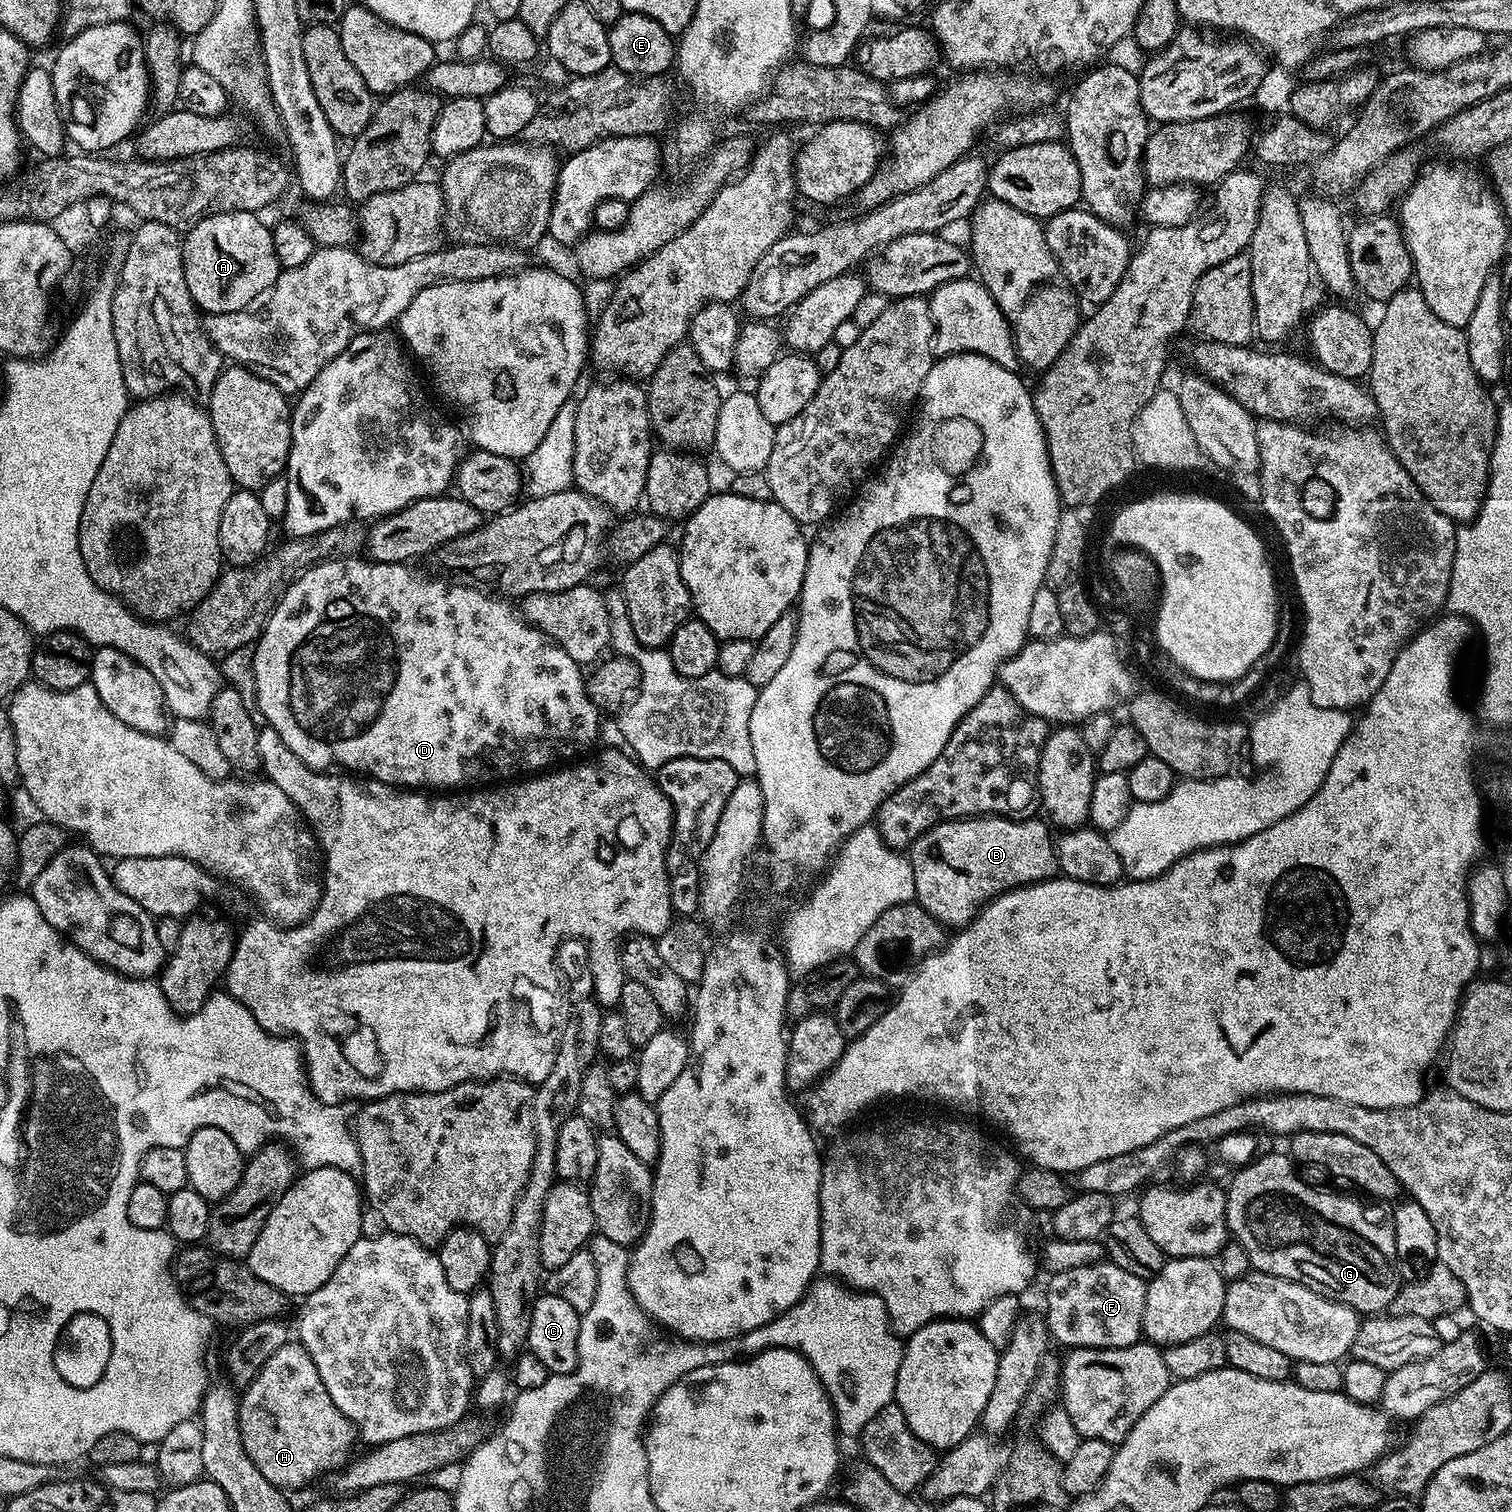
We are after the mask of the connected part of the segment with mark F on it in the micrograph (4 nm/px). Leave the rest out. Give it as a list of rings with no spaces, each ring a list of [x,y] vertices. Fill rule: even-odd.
[[[1101,1262],[1054,1272],[1047,1278],[1048,1293],[1044,1296],[1043,1311],[1046,1313],[1049,1337],[1055,1343],[1057,1340],[1065,1344],[1068,1350],[1121,1348],[1141,1343],[1148,1289],[1145,1277],[1130,1274],[1130,1270],[1122,1270],[1122,1266],[1117,1264]]]

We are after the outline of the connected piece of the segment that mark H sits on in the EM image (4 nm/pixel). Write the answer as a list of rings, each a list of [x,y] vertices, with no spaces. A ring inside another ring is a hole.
[[[289,1342],[274,1350],[270,1359],[261,1366],[254,1382],[243,1389],[240,1396],[240,1433],[242,1446],[246,1454],[250,1454],[250,1462],[258,1466],[266,1482],[281,1490],[300,1488],[319,1476],[327,1477],[339,1472],[353,1459],[352,1447],[358,1444],[356,1427],[348,1421],[346,1414],[342,1414],[342,1410],[338,1410],[338,1406],[334,1406],[330,1394],[326,1394],[326,1386],[322,1386],[322,1378],[318,1378],[318,1370],[310,1354],[299,1342]]]

